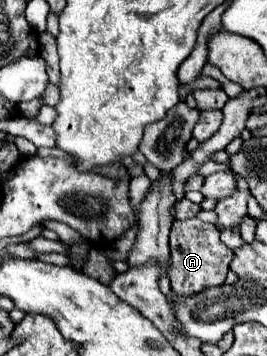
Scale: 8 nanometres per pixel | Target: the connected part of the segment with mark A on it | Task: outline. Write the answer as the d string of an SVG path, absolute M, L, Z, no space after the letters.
M196 218L188 220L174 220L170 230L170 250L172 250L172 264L170 264L170 284L172 292L178 296L194 296L206 288L222 286L228 274L228 266L232 262L234 252L220 244L220 232L214 224L200 222Z

